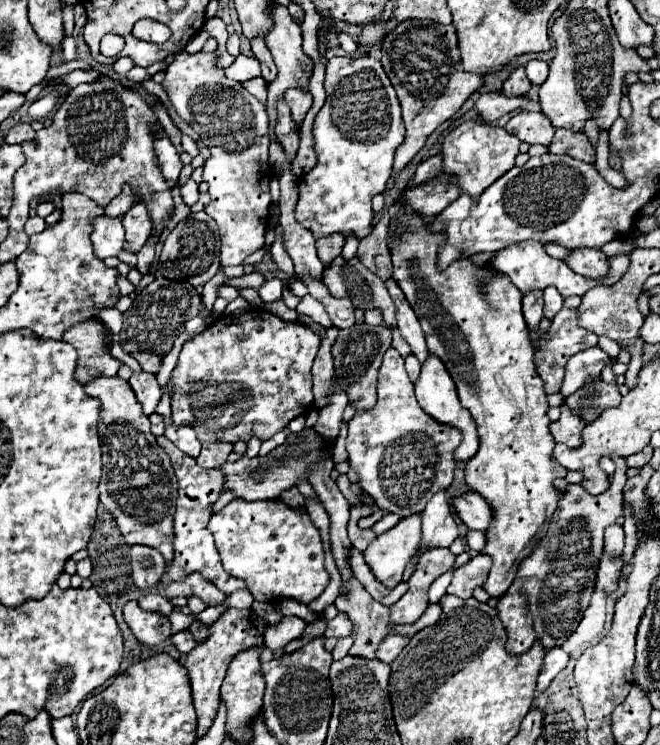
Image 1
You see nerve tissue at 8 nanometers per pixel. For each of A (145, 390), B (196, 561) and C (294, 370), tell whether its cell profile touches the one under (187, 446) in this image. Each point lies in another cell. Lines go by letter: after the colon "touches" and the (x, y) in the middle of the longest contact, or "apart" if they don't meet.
A: apart
B: touches (178, 447)
C: touches (192, 427)

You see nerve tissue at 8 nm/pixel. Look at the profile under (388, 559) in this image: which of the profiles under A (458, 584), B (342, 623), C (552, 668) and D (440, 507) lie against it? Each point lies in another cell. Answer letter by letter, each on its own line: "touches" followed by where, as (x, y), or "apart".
A: apart
B: apart
C: apart
D: touches (417, 547)

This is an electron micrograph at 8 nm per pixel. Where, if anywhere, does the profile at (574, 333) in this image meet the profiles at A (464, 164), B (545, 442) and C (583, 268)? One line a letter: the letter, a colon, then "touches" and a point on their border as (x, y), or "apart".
A: apart
B: touches (536, 369)
C: apart

